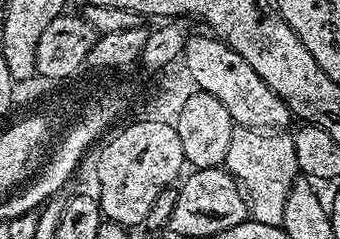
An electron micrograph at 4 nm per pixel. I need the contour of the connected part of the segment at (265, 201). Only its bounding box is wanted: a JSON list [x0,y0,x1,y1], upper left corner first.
[229,126,300,220]

